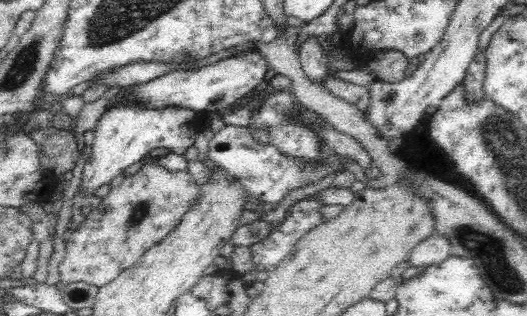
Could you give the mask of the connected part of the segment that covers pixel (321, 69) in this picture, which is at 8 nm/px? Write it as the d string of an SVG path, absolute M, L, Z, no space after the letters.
M315 35L308 36L298 46L298 58L300 59L303 72L315 84L322 85L322 82L328 76L327 54L326 49L323 49Z

